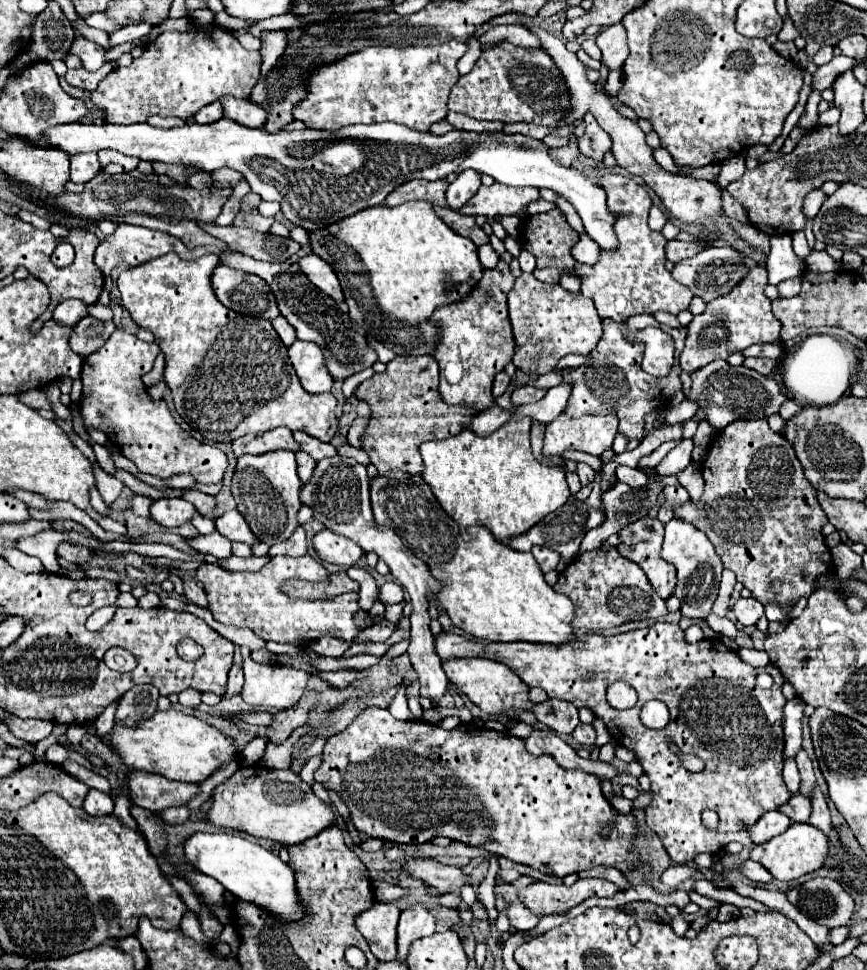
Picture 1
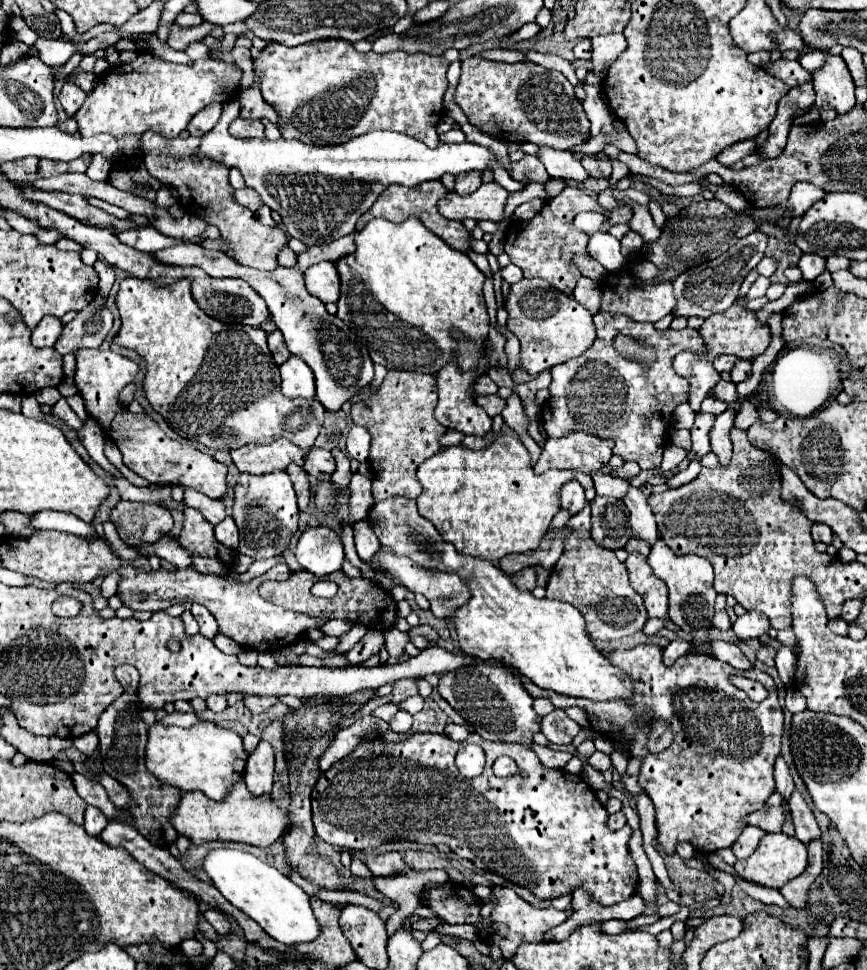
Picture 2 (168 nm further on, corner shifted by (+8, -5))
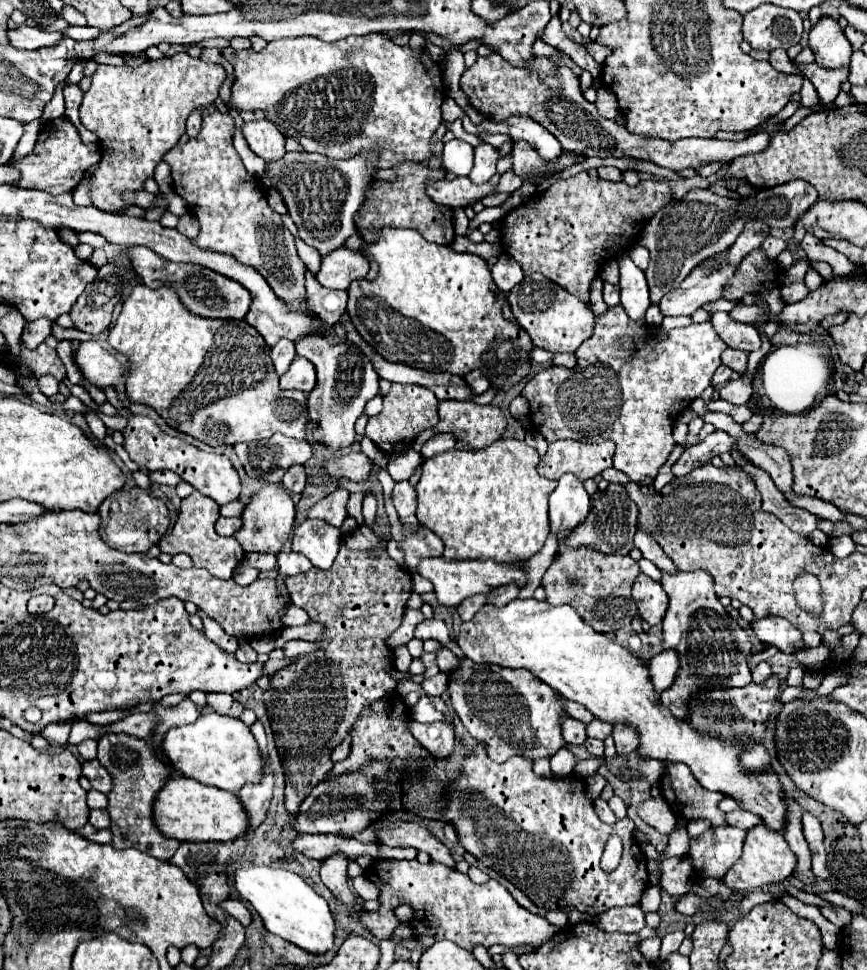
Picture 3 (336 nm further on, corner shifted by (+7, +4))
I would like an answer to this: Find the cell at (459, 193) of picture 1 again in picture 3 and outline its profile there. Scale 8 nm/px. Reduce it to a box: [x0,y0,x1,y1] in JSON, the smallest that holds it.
[470,143,500,183]

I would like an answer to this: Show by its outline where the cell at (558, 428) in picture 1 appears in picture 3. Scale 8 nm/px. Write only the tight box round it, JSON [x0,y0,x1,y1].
[538,439,614,481]

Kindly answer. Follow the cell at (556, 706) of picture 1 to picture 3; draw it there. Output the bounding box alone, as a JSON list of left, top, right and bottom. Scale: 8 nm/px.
[562,717,586,745]

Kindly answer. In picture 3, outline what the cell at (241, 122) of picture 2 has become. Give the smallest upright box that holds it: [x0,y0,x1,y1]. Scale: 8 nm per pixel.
[244,121,284,163]

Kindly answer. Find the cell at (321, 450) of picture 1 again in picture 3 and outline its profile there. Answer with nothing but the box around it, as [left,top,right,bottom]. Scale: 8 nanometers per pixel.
[324,453,372,483]

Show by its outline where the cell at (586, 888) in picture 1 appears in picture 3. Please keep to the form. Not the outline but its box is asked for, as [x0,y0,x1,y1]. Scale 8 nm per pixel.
[354,859,556,951]

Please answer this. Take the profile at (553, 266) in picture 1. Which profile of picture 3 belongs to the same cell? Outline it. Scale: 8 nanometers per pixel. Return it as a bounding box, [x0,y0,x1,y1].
[500,171,672,303]

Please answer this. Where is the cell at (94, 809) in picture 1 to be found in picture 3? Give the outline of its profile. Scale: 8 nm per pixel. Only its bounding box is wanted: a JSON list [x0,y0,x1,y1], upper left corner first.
[90,809,110,829]

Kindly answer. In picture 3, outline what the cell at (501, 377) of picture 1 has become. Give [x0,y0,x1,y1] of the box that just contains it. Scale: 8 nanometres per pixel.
[464,371,490,395]

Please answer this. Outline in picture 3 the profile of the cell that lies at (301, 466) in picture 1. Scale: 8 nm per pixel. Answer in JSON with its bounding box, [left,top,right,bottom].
[282,465,306,493]

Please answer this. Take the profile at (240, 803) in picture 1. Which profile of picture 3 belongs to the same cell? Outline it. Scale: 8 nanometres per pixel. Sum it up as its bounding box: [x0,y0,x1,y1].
[154,777,248,841]

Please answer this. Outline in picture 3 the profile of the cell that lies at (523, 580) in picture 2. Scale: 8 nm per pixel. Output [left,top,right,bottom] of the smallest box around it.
[486,583,520,607]

